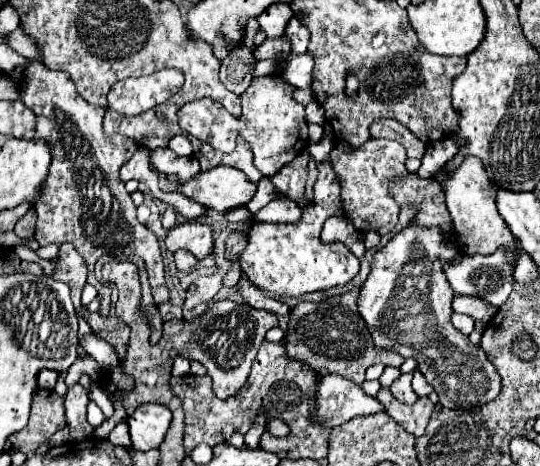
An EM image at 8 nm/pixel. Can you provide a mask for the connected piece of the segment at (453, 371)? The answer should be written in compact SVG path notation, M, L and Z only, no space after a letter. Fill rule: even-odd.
M411 224L389 240L371 258L371 272L363 282L357 306L371 330L375 346L413 356L417 368L439 394L443 408L475 408L497 398L501 378L487 360L481 346L469 342L451 324L451 290L439 260L451 260L459 252L457 244L445 244L439 228L413 228ZM427 306L433 316L427 316Z

